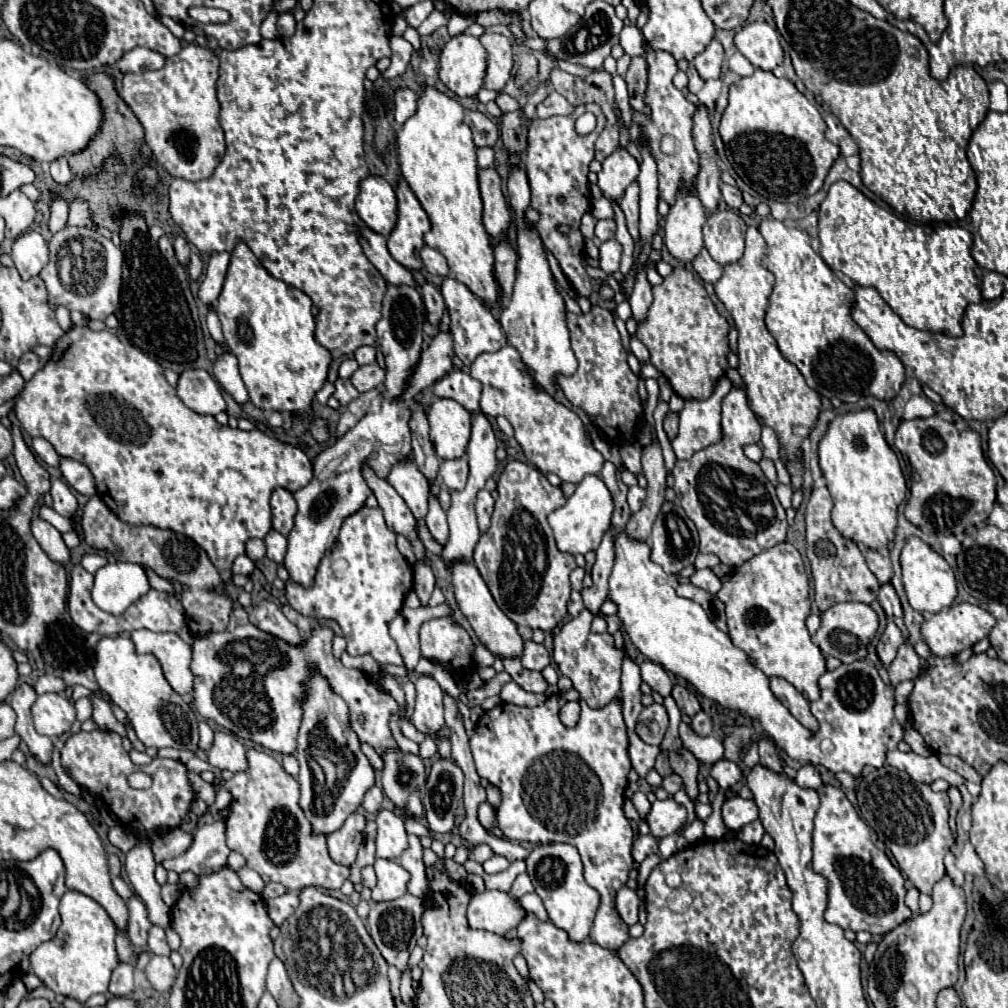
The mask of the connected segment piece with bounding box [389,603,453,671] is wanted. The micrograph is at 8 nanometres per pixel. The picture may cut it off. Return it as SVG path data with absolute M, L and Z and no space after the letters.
M441 603L437 607L425 605L425 607L419 607L419 609L403 607L399 611L399 615L391 621L389 633L395 639L395 643L399 647L399 653L403 657L403 661L405 661L405 667L409 671L413 671L417 661L421 659L421 653L417 649L417 631L419 631L419 627L429 619L447 617L447 615L453 615L449 603Z

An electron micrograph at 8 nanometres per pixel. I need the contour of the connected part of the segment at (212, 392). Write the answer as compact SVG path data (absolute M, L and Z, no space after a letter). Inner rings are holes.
M185 369L175 387L179 399L193 411L203 415L217 415L225 411L225 401L219 385L205 369Z

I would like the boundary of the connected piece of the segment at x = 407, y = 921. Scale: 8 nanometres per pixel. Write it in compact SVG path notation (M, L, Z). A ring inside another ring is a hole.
M405 893L403 897L399 897L395 901L375 903L371 907L369 917L367 917L367 929L369 929L369 935L373 937L375 945L379 947L381 955L385 957L385 961L389 965L395 965L397 969L407 967L409 953L417 945L417 939L423 935L423 911L425 911L425 907L427 907L425 901L419 897L413 897L411 893Z

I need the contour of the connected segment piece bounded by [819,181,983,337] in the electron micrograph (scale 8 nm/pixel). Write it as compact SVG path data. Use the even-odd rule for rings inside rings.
M837 181L829 187L827 197L819 209L819 241L821 241L821 257L831 269L841 271L853 283L875 287L881 297L889 303L889 307L911 327L933 333L947 333L951 337L963 335L963 315L967 305L979 303L981 297L981 279L983 269L971 257L973 237L963 227L951 225L923 225L909 223L895 213L879 207L871 199L867 199L861 191L857 191L847 181Z

